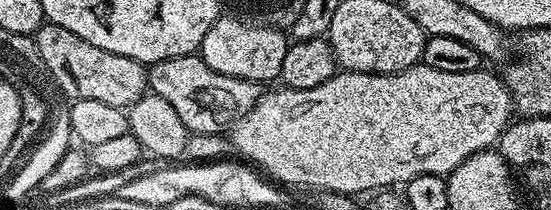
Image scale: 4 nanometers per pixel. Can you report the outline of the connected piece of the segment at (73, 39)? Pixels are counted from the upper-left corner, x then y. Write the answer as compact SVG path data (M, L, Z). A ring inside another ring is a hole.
M45 22L34 36L35 54L44 62L52 79L69 95L69 100L89 99L102 101L105 105L114 105L125 109L133 107L148 91L148 67L130 57L98 49L90 41L82 41L78 33L62 29L62 25Z

